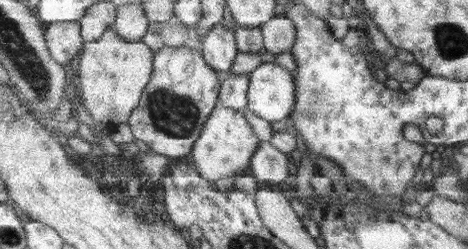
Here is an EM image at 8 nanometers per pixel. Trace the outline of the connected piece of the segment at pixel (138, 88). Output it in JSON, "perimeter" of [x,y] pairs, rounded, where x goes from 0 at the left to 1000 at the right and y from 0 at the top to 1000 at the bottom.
{"perimeter":[[[244,108],[212,165],[179,173],[167,265],[169,309],[156,337],[158,373],[175,382],[194,470],[214,494],[274,494],[282,450],[301,418],[308,361],[325,321],[331,217],[312,173],[265,165]]]}

